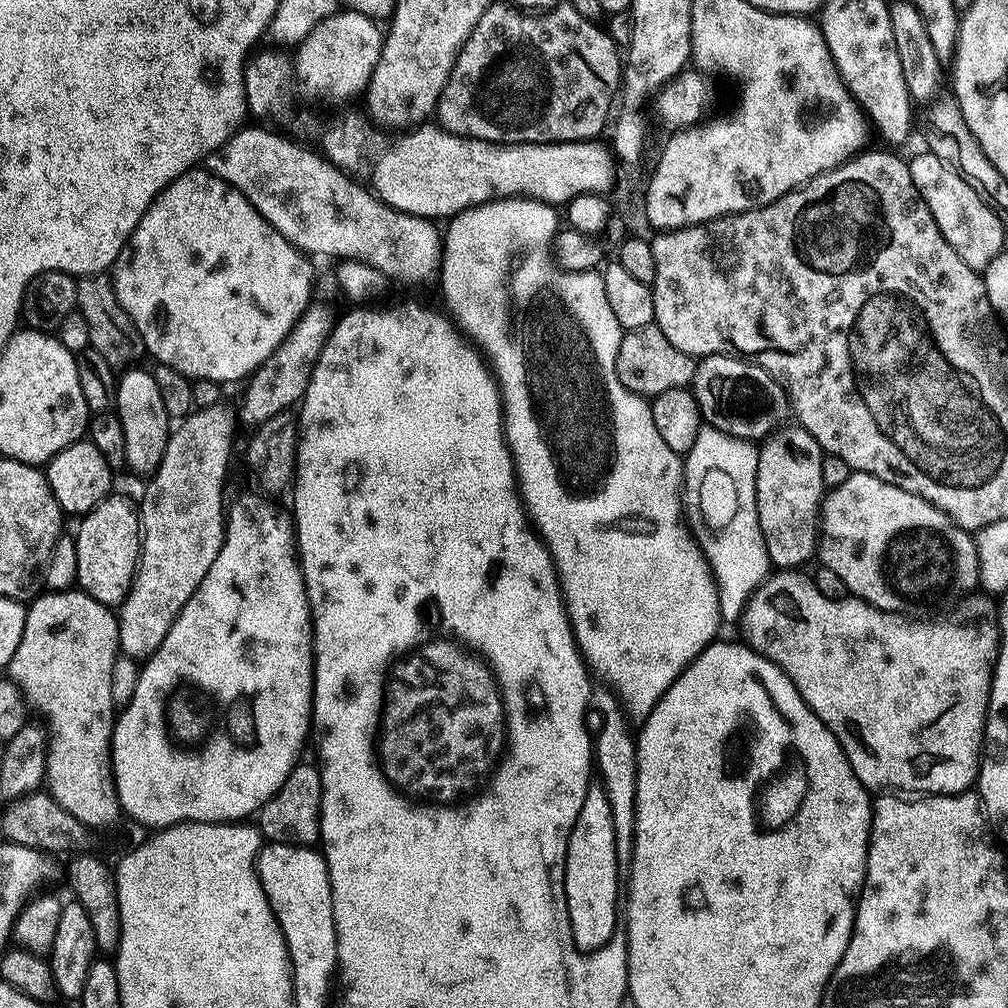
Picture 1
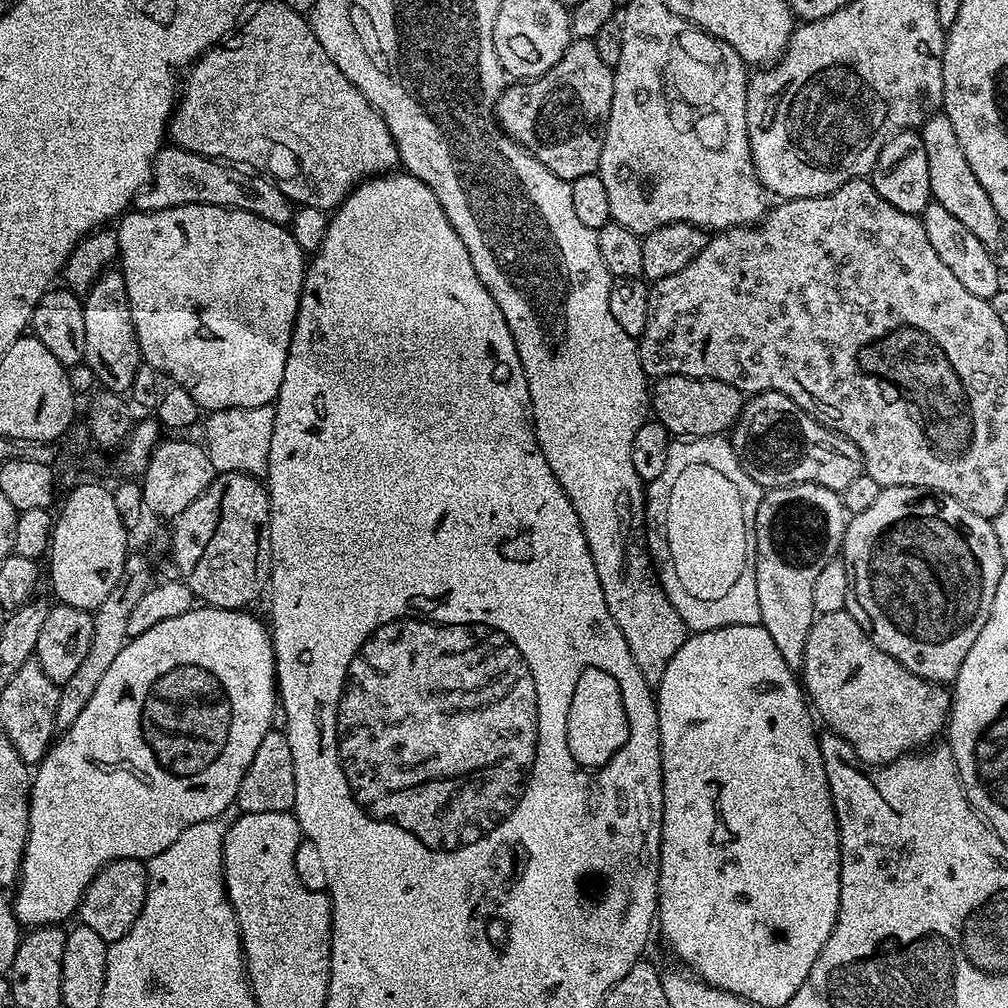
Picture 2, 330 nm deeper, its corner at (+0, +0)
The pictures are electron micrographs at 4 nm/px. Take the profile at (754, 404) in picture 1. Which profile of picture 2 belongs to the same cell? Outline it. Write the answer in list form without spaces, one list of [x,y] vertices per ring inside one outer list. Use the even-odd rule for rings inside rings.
[[[757,392],[749,395],[744,401],[740,417],[731,429],[730,443],[746,474],[750,474],[750,478],[754,478],[754,482],[764,490],[791,484],[818,483],[843,493],[844,488],[864,472],[864,459],[854,442],[850,442],[839,432],[831,432],[826,426],[822,426],[781,392]]]

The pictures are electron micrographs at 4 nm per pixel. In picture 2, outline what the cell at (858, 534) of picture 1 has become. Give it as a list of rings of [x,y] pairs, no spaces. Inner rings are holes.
[[[918,486],[881,488],[878,498],[867,510],[847,521],[842,549],[842,559],[848,565],[850,577],[846,608],[878,650],[890,654],[890,658],[923,680],[948,686],[955,681],[958,670],[962,670],[962,662],[966,654],[970,654],[970,646],[974,646],[974,638],[982,634],[982,626],[986,626],[986,618],[990,618],[994,590],[998,590],[998,578],[1006,571],[1006,563],[999,552],[995,533],[988,530],[990,524],[984,524],[986,516],[980,519],[980,526],[976,522],[976,528],[980,528],[982,534],[980,558],[984,562],[952,562],[952,550],[956,550],[956,556],[968,556],[968,552],[964,552],[968,546],[960,542],[960,536],[954,530],[934,516],[934,502],[914,500],[917,490]]]

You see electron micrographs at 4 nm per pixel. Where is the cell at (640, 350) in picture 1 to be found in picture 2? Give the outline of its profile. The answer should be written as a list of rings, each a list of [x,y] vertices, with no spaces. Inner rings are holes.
[[[661,376],[650,388],[650,408],[655,419],[676,438],[699,438],[727,433],[740,417],[745,399],[745,393],[726,382],[689,376]]]

